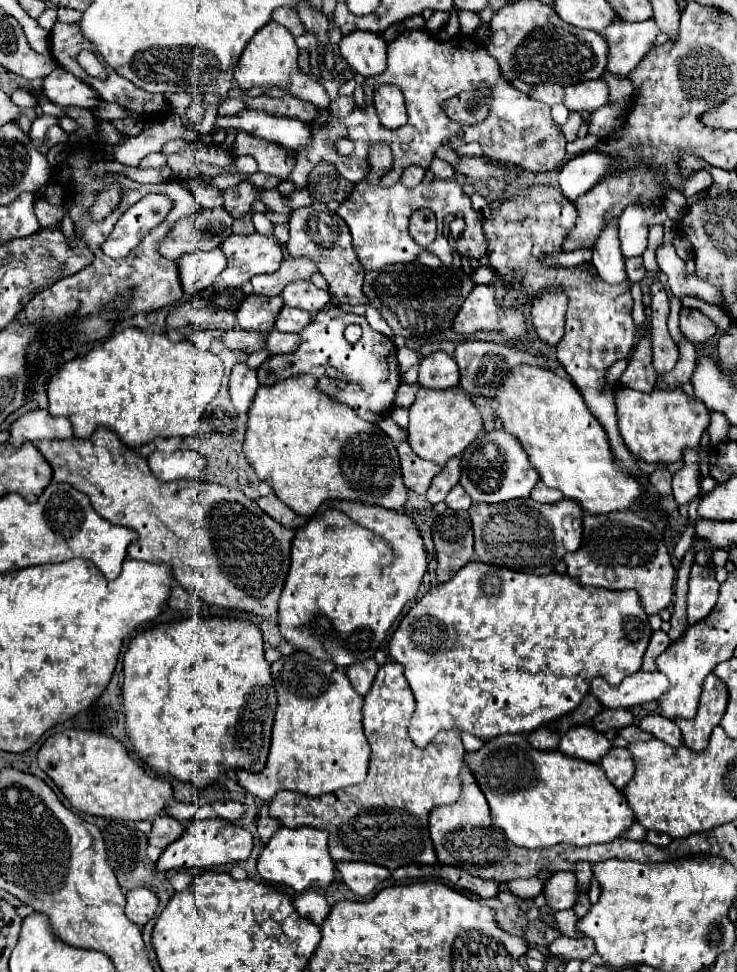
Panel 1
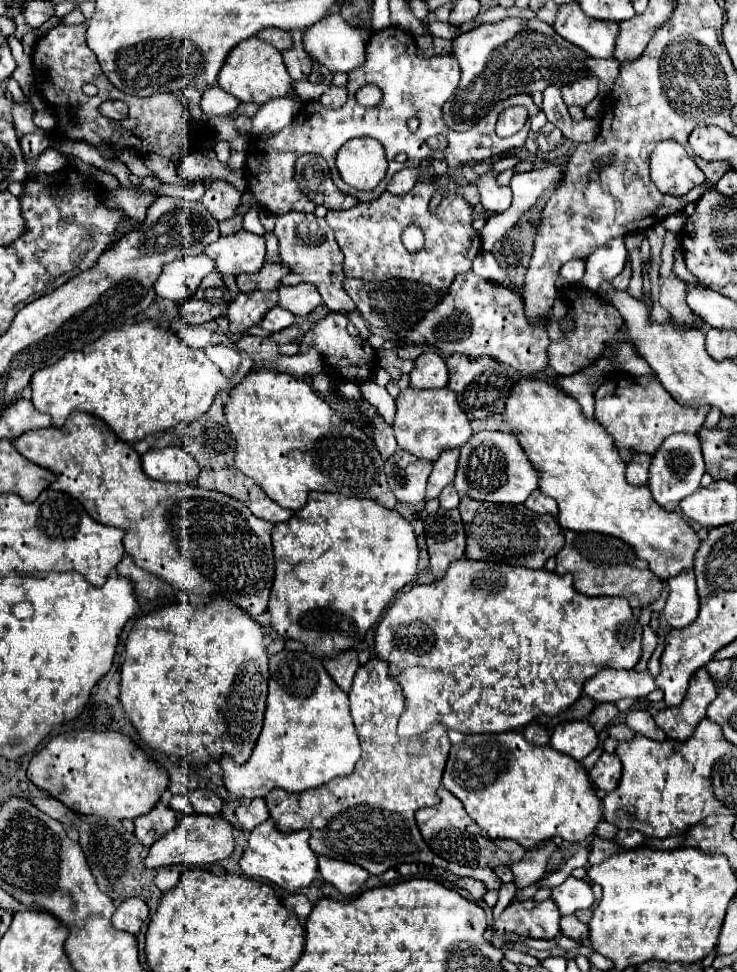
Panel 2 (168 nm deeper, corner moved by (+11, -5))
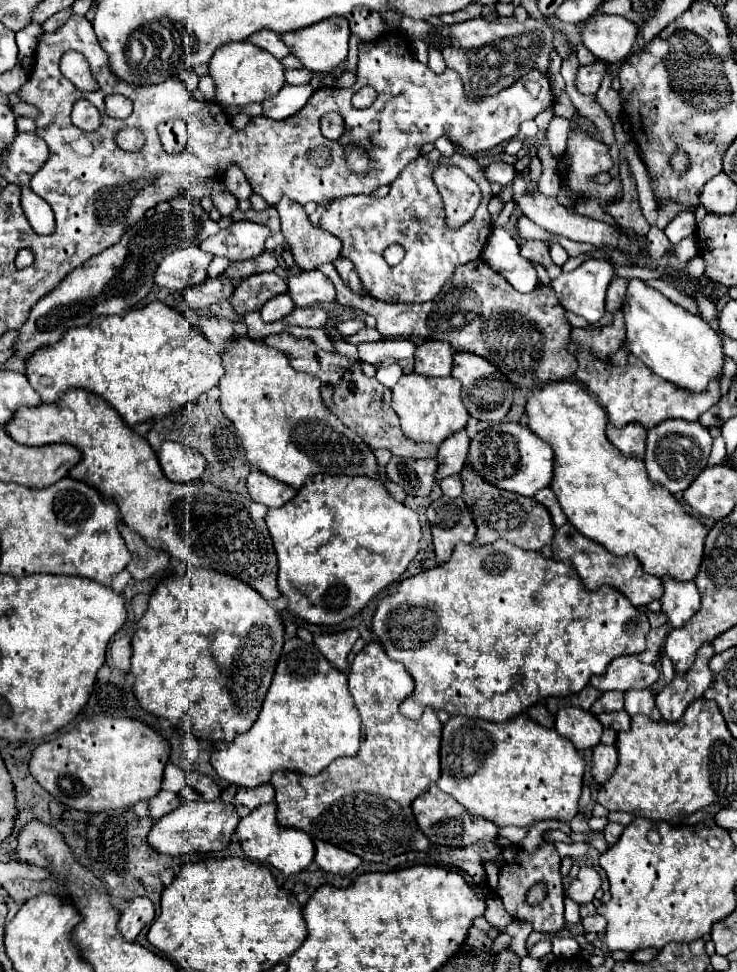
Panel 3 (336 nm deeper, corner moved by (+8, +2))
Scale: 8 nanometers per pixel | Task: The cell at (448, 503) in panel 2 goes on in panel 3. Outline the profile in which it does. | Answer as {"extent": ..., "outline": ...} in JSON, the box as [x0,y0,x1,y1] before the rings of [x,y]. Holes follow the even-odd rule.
{"extent":[439,475,463,497],"outline":[[[453,475],[453,477],[447,477],[443,481],[439,481],[439,487],[443,491],[443,495],[447,497],[459,497],[461,491],[463,491],[463,483],[461,483],[461,477],[459,475]]]}

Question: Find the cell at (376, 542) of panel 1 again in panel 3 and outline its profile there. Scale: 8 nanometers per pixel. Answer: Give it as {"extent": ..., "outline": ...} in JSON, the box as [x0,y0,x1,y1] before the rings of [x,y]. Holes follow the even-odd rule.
{"extent":[267,477,421,627],"outline":[[[323,477],[307,479],[297,495],[281,509],[269,509],[267,527],[279,559],[279,591],[287,597],[287,611],[311,625],[335,627],[361,613],[367,603],[387,585],[401,579],[419,551],[421,525],[417,513],[395,501],[385,485],[369,477]]]}

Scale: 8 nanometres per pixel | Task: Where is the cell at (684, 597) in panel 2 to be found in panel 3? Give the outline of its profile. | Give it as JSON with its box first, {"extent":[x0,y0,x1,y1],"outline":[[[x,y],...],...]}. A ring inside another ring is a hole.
{"extent":[661,577,699,627],"outline":[[[665,577],[663,585],[665,593],[661,597],[661,609],[673,627],[683,627],[699,611],[699,591],[695,581]]]}

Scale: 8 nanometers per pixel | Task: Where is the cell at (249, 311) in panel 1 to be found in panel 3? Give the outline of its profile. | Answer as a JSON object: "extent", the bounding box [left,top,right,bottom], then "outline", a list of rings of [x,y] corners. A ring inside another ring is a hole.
{"extent":[231,275,285,317],"outline":[[[253,275],[243,279],[241,285],[233,291],[231,305],[243,317],[251,311],[259,311],[269,299],[281,293],[285,293],[285,281],[279,275]]]}

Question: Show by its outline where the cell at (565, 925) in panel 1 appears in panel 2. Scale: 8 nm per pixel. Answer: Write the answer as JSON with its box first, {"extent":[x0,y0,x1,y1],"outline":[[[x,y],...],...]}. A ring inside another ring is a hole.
{"extent":[560,916,588,940],"outline":[[[562,916],[560,920],[560,926],[562,926],[562,934],[564,936],[570,936],[570,938],[582,938],[586,940],[588,938],[588,926],[584,922],[580,922],[576,916]]]}

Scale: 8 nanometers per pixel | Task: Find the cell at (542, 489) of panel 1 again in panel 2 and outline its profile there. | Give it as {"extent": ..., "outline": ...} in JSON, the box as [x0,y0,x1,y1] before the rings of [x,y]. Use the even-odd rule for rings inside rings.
{"extent":[524,490,558,518],"outline":[[[534,490],[534,492],[528,496],[528,500],[526,500],[524,504],[526,504],[526,508],[534,510],[536,514],[552,514],[554,518],[558,516],[556,500],[552,500],[552,498],[544,496],[540,490]]]}

